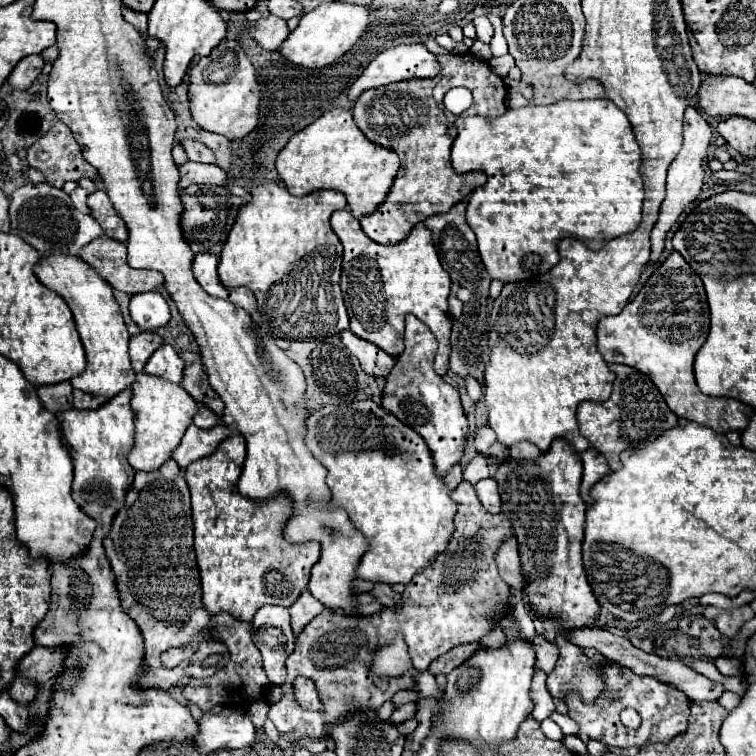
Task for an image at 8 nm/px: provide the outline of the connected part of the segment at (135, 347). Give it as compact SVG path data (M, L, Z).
M146 331L146 333L140 333L136 337L130 339L130 359L132 359L132 369L136 373L140 373L146 365L146 361L150 359L150 355L162 347L164 339L158 335L158 333L152 333L152 331Z

